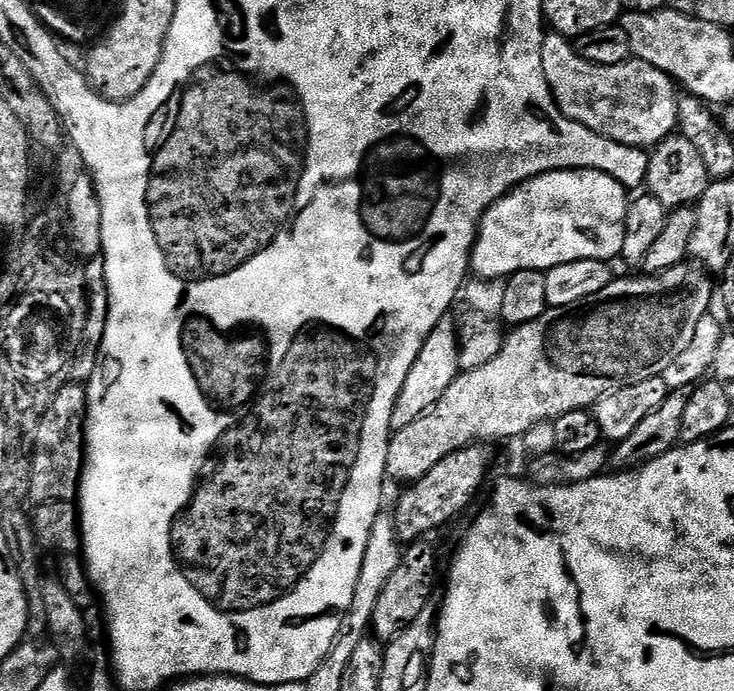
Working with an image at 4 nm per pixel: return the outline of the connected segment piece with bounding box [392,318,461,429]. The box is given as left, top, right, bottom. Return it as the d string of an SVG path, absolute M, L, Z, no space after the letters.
M445 318L434 326L430 338L422 346L414 366L410 366L410 374L406 374L406 382L402 382L402 390L398 394L398 402L394 402L392 411L393 429L402 426L410 426L422 414L426 414L450 390L450 386L460 375L460 363L458 354L460 353L460 342L458 339L458 324L455 319Z

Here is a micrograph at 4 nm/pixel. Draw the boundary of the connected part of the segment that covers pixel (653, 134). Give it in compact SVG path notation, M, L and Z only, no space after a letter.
M549 31L542 42L542 74L546 74L558 110L594 134L648 150L677 131L677 85L646 62L633 58L618 66L598 66L579 56L569 37Z

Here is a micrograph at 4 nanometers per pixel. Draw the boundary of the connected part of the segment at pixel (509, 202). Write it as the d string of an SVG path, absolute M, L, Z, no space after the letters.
M561 168L536 176L488 207L480 220L480 231L476 233L476 244L472 248L471 271L481 280L504 280L518 270L546 273L566 262L615 261L622 250L629 203L629 189L623 188L610 174L602 174L598 170Z

